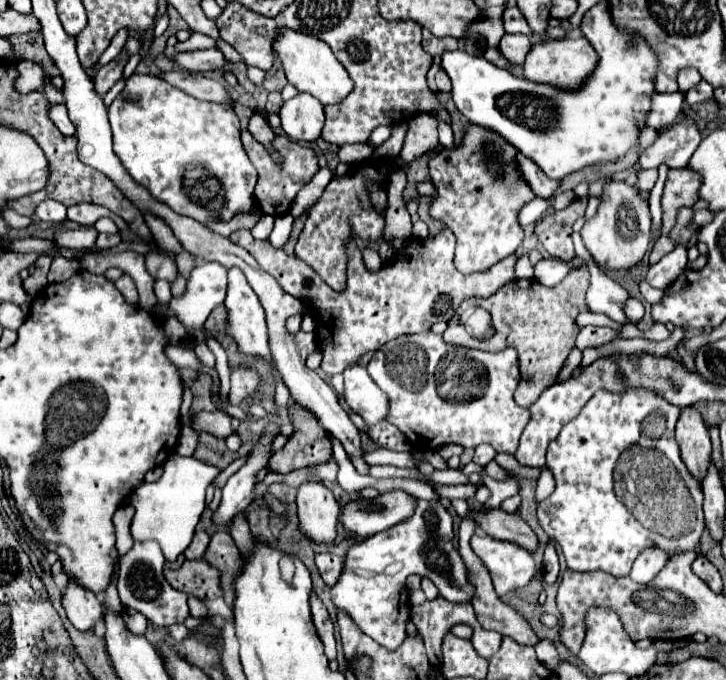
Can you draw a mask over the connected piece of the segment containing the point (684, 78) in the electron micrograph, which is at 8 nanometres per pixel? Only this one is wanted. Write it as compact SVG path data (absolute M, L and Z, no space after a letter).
M684 68L678 72L678 88L684 92L688 90L688 86L696 86L696 82L700 82L700 74L692 68Z

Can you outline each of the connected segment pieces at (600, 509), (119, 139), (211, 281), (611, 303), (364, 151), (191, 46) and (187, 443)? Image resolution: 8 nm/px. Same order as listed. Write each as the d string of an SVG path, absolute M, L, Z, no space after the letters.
M630 388L620 396L600 390L586 402L578 418L562 428L558 438L548 446L546 454L546 466L554 472L556 490L538 504L538 520L544 532L562 546L570 570L604 570L614 576L626 576L630 572L630 564L636 560L640 550L644 550L644 546L664 546L676 554L676 550L694 550L700 544L700 536L706 528L700 518L696 518L692 534L684 534L684 538L664 538L664 534L656 534L654 530L640 526L636 516L614 492L612 474L616 462L626 448L638 442L640 422L652 410L660 410L660 414L666 418L666 432L660 436L660 446L656 446L656 450L660 450L674 464L680 480L684 486L688 486L688 494L692 494L692 502L696 502L696 514L702 514L702 488L680 462L674 440L678 408L644 388Z
M134 74L124 90L114 98L108 116L114 134L114 154L120 158L126 172L136 184L148 188L156 200L168 204L174 212L206 224L214 220L228 222L238 212L252 210L252 192L258 174L242 148L240 120L230 104L202 102L174 86L168 86L168 82L156 76Z
M216 262L198 264L188 278L186 292L168 306L156 304L164 318L176 316L186 328L200 330L210 312L226 298L226 268Z
M573 232L572 240L576 255L583 258L585 265L588 265L588 270L590 270L590 288L586 294L586 306L592 312L602 312L602 314L610 316L614 322L626 324L620 302L624 302L624 298L628 298L628 292L596 266L584 246L579 232Z
M362 142L362 144L346 144L346 146L340 146L338 158L344 164L360 164L360 162L368 160L372 156L372 152L374 150L366 142Z
M192 32L190 38L186 42L178 42L174 46L176 52L192 52L192 50L204 50L204 48L216 48L216 40L210 38L210 36L204 36L204 34L198 34L198 32Z
M184 426L182 434L180 434L180 442L176 446L176 452L182 456L192 456L196 446L198 446L198 434L190 426Z

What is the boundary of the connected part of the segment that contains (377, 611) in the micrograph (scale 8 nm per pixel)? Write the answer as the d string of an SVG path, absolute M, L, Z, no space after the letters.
M418 498L414 514L410 518L406 518L406 520L398 522L396 526L392 526L392 528L388 528L380 534L374 534L374 536L370 536L370 538L366 538L366 540L348 548L348 552L344 556L342 574L330 590L332 602L338 608L346 610L364 634L368 634L380 646L384 646L388 650L396 650L406 638L406 620L408 620L411 612L409 591L406 587L406 578L410 574L430 578L434 582L434 586L440 590L442 598L448 600L448 602L460 604L460 602L472 602L472 598L474 598L474 586L470 584L468 568L466 568L464 560L460 558L460 552L452 544L452 538L454 538L452 534L454 534L452 532L452 516L440 504L440 500L430 500L428 502L428 500Z

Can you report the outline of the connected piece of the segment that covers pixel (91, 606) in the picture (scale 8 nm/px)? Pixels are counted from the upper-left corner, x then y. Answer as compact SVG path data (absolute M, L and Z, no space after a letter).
M68 580L64 592L62 592L62 606L66 610L68 620L78 628L78 630L88 630L92 628L98 620L104 616L102 602L98 596L90 590L86 590L82 584L76 580Z

